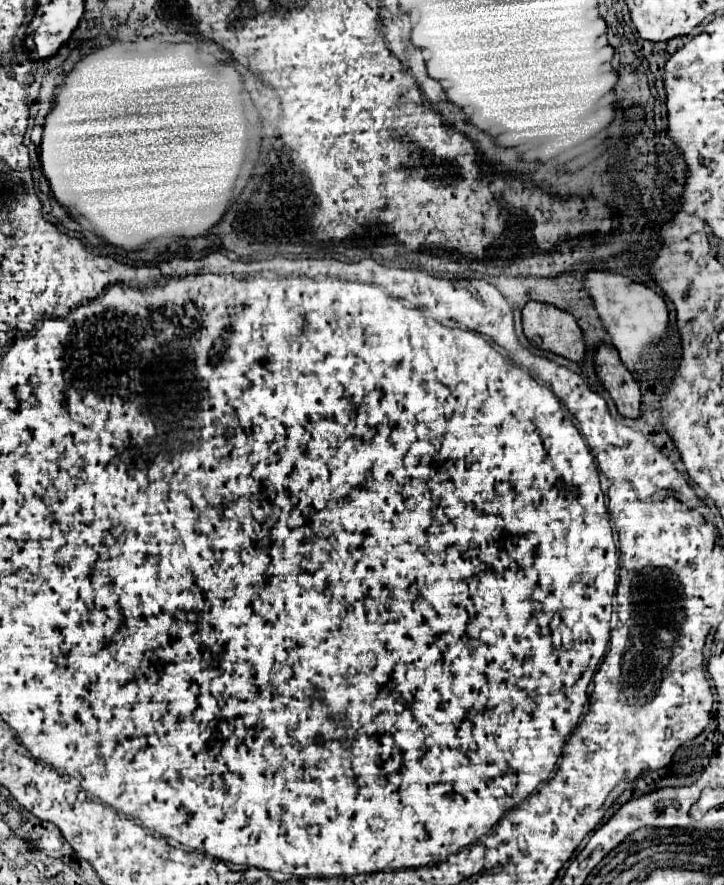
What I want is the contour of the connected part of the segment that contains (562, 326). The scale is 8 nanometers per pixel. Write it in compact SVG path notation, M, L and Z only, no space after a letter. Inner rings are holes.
M529 300L523 308L523 332L529 338L529 342L539 346L541 350L559 354L573 362L581 362L585 358L585 338L583 338L581 328L577 326L573 314L567 314L567 310L561 310L553 304Z

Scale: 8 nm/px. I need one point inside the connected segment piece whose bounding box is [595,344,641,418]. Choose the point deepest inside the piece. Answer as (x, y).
(623, 388)

